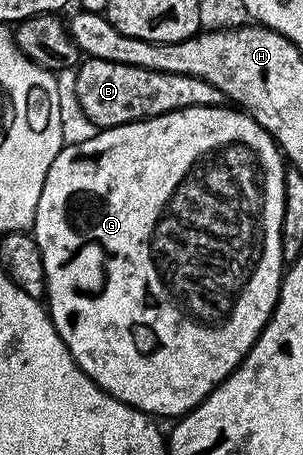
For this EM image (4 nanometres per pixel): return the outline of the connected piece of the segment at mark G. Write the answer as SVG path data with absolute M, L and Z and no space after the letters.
M235 106L187 107L158 117L139 119L136 123L105 127L81 143L69 142L58 157L54 157L50 173L46 173L42 197L38 197L34 228L46 275L46 310L77 365L106 394L149 417L179 417L194 410L216 386L230 377L230 373L234 373L234 369L238 369L276 308L286 270L282 253L282 213L286 209L286 193L283 182L278 181L278 171L276 175L272 168L273 144L256 144L252 131L252 116Z

